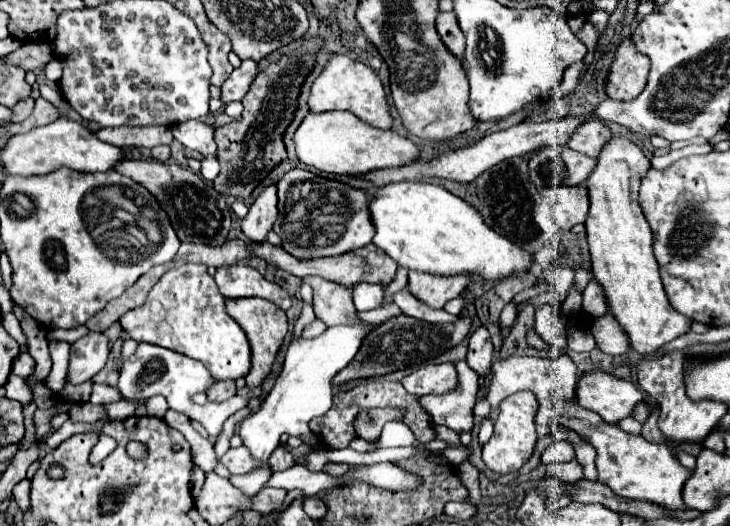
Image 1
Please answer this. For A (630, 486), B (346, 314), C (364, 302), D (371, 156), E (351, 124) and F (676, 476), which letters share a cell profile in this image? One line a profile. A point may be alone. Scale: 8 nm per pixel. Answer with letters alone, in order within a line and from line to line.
A F
B
C
D E

